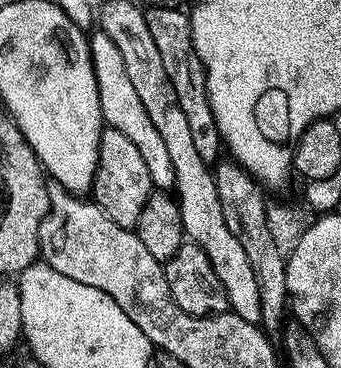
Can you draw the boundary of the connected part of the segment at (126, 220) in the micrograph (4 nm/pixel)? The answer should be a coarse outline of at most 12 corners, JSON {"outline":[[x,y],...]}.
{"outline":[[107,129],[93,201],[137,231],[156,187],[136,144]]}

